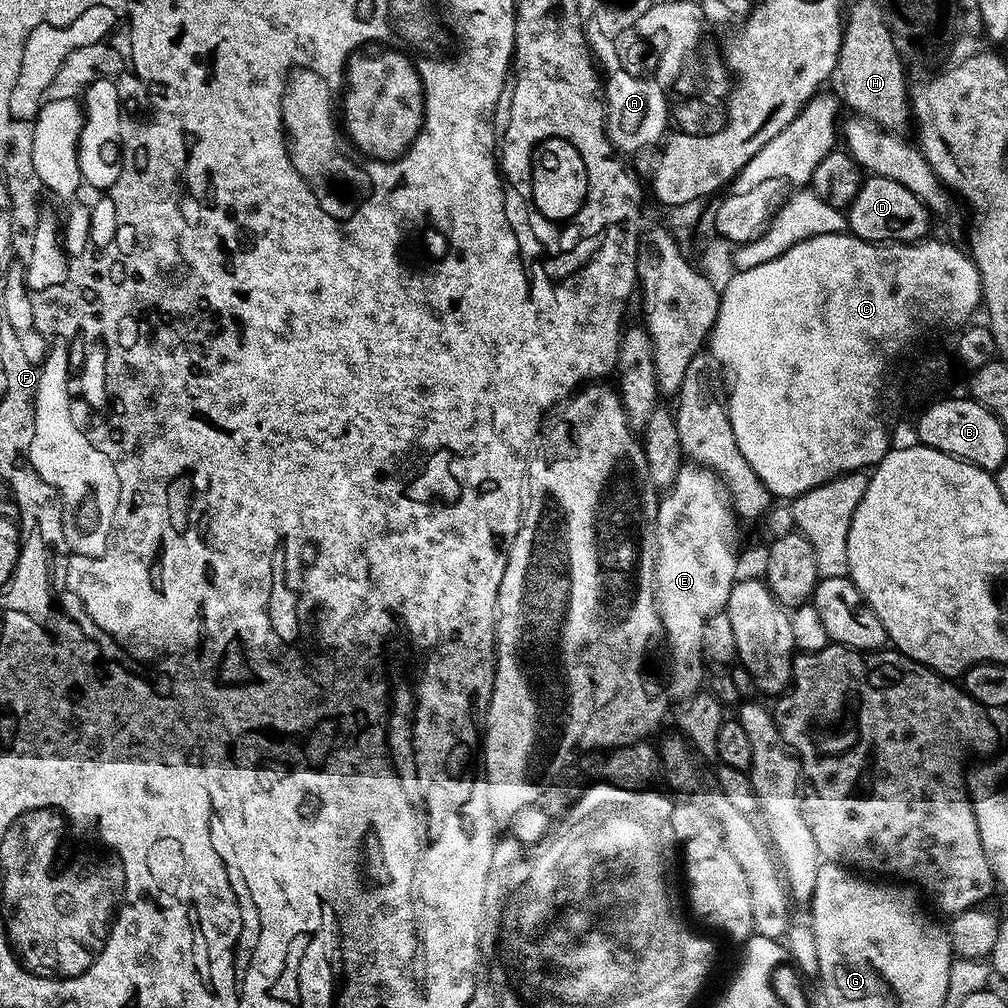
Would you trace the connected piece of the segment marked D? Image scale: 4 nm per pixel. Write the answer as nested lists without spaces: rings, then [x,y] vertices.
[[[869,175],[863,181],[854,198],[854,202],[846,209],[848,217],[847,231],[859,240],[870,240],[873,242],[919,242],[929,235],[928,219],[930,213],[924,201],[920,200],[902,182],[894,182],[890,178]]]

